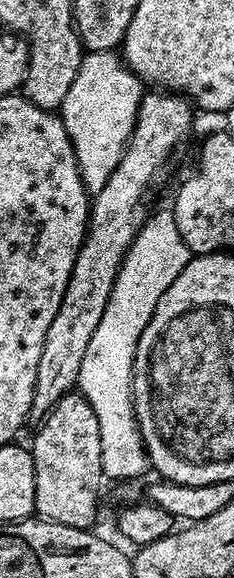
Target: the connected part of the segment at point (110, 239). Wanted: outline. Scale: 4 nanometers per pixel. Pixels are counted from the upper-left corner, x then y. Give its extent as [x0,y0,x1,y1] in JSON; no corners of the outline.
[31,90,194,418]

